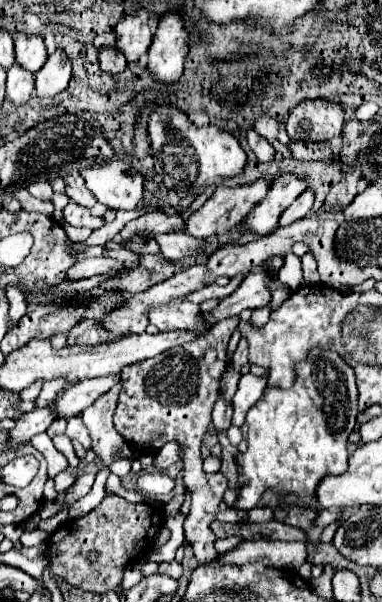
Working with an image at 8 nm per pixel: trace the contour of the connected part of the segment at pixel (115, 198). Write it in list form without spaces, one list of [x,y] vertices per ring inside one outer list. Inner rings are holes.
[[[114,157],[112,161],[82,169],[82,177],[98,203],[108,209],[130,211],[144,203],[144,177],[126,159]]]

